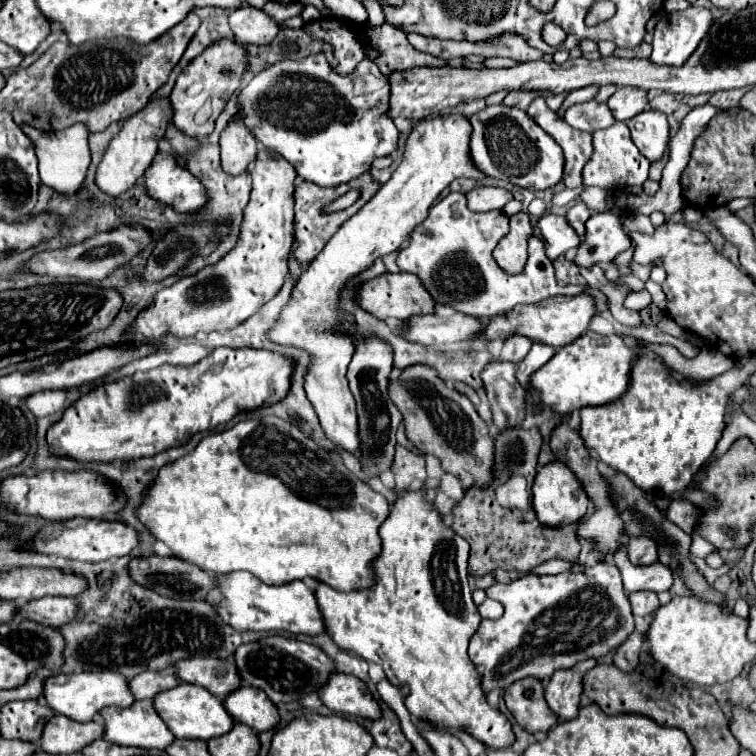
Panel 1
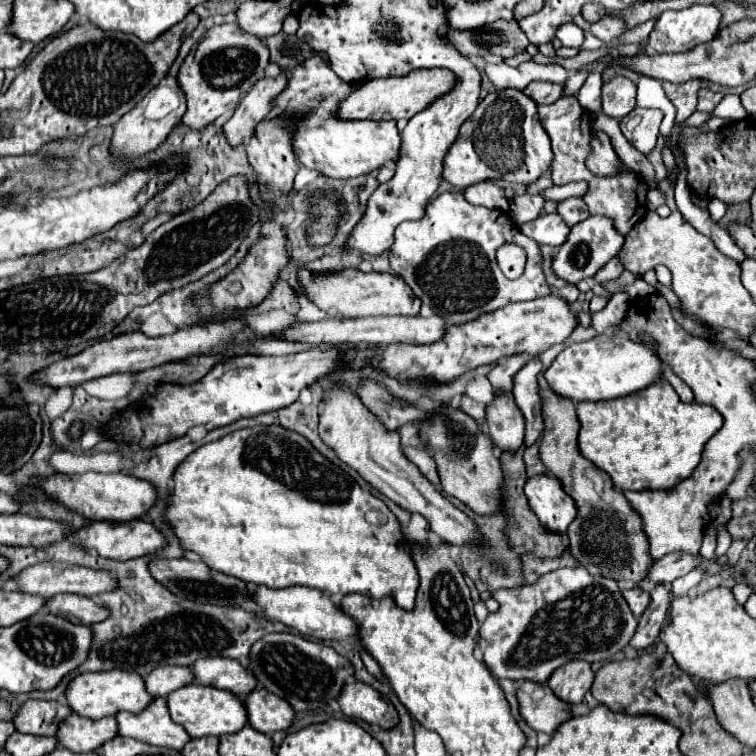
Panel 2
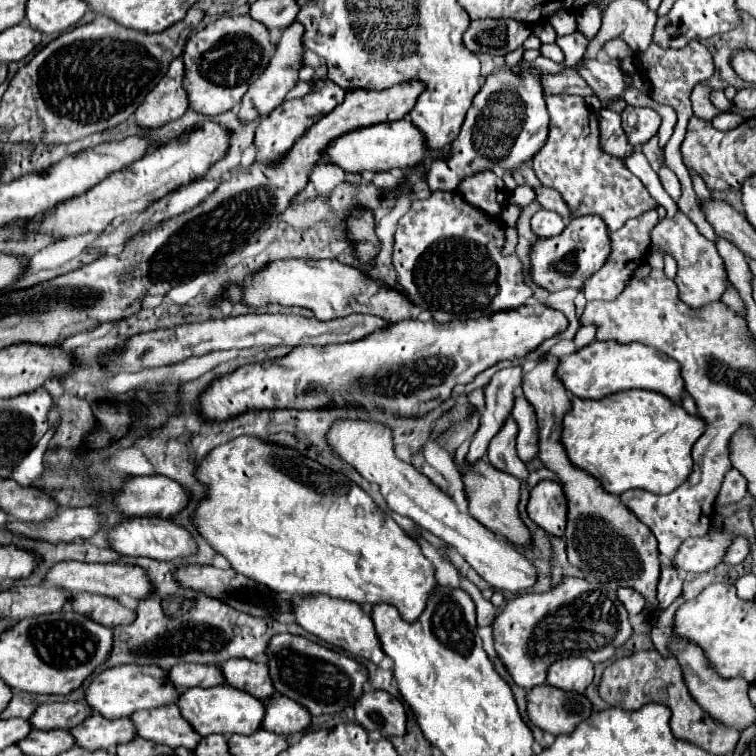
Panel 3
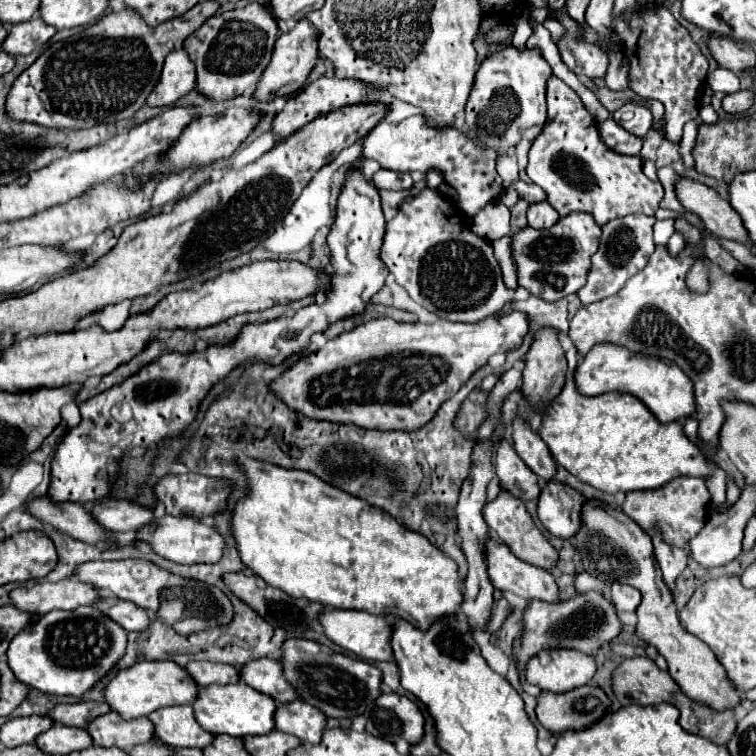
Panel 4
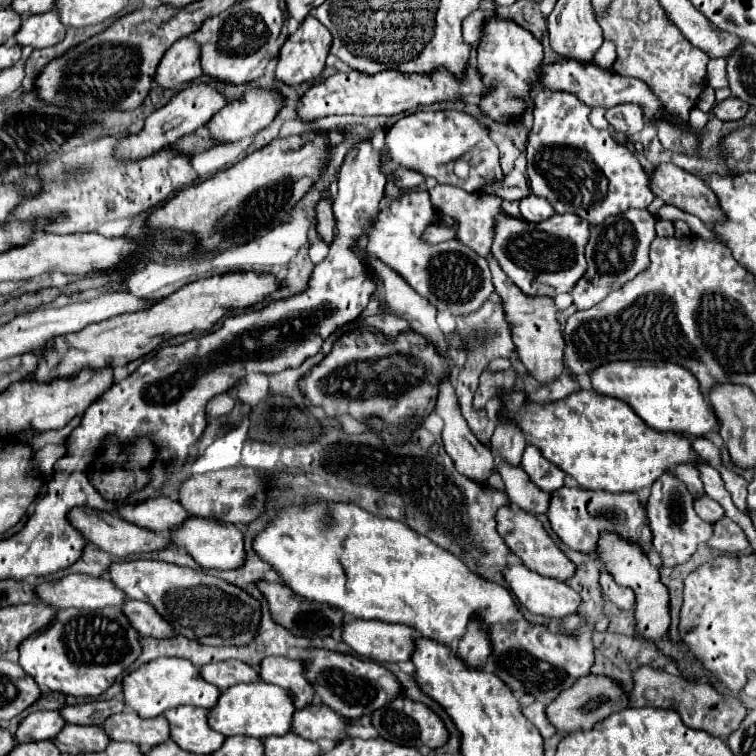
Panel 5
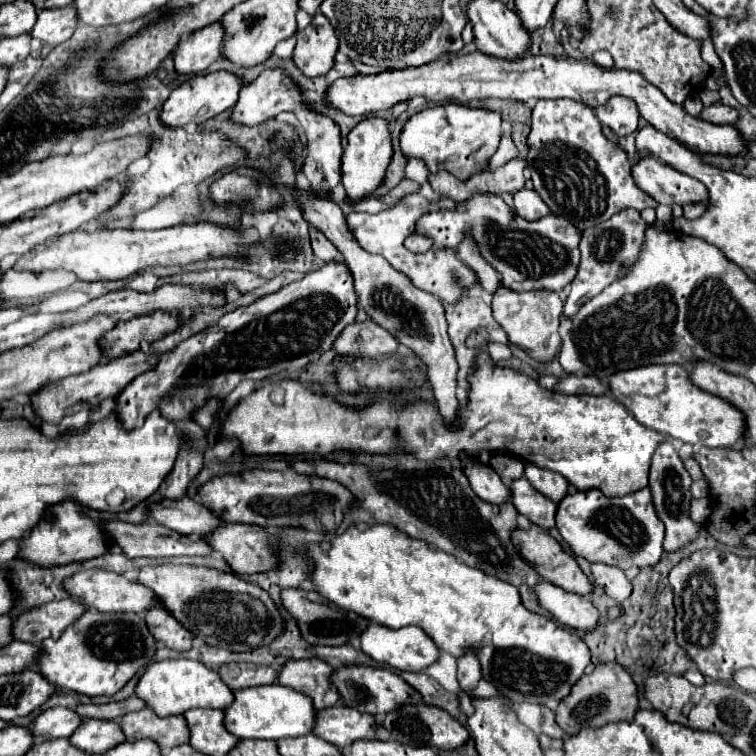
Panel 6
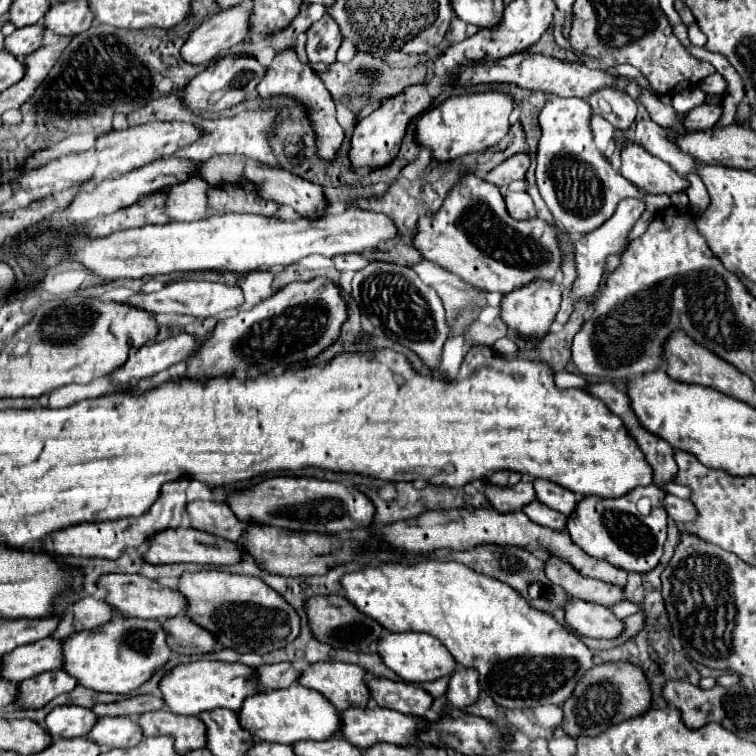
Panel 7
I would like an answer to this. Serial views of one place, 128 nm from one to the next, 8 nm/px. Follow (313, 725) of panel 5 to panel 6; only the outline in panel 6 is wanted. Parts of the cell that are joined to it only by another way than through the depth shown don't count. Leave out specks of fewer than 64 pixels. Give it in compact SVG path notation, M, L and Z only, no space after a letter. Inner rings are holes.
M342 704L324 708L324 712L318 710L316 716L316 734L334 746L340 746L340 750L348 748L356 740L372 740L378 728L380 724L372 714Z

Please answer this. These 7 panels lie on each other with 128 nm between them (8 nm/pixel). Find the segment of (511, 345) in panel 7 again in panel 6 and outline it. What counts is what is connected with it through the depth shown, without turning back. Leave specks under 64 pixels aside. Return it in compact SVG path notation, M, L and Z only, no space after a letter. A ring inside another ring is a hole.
M494 343L488 345L488 353L494 361L508 360L512 357L512 352L507 344Z

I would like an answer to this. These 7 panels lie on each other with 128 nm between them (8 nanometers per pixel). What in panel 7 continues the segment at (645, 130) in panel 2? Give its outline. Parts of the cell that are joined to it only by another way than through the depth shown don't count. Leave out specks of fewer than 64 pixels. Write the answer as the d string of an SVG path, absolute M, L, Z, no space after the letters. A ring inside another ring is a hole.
M610 86L590 94L588 104L592 106L592 112L606 118L614 128L622 132L626 132L632 126L638 110L638 102L632 100L632 96Z

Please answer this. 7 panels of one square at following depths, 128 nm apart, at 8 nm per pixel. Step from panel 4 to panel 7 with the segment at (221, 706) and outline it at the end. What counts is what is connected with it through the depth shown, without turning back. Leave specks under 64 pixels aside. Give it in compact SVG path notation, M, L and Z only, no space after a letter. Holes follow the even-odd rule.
M292 684L286 690L274 690L264 694L248 696L240 708L240 722L258 740L264 738L290 738L272 740L278 744L296 744L300 740L328 740L340 730L340 712L312 688L302 688L302 684Z

